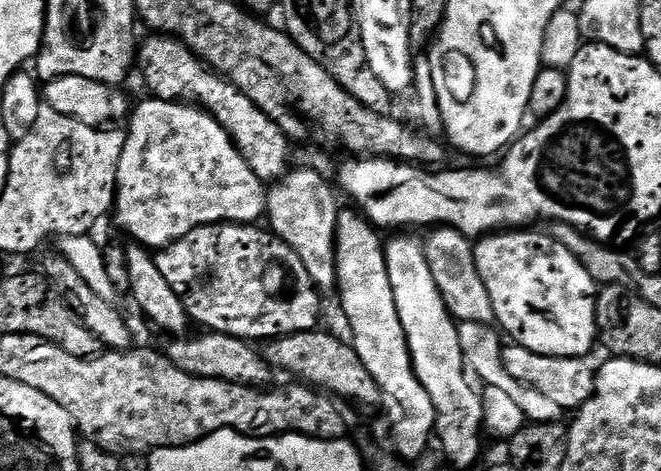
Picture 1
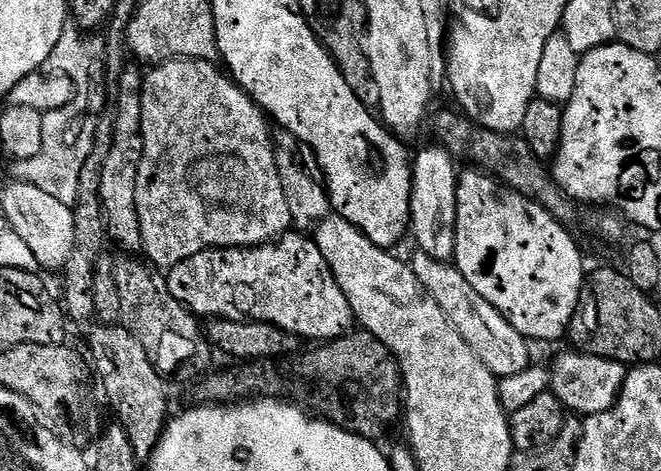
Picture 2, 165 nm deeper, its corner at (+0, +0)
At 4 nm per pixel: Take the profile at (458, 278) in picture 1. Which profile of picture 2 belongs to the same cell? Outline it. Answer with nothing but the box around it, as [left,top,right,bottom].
[410,148,458,261]

